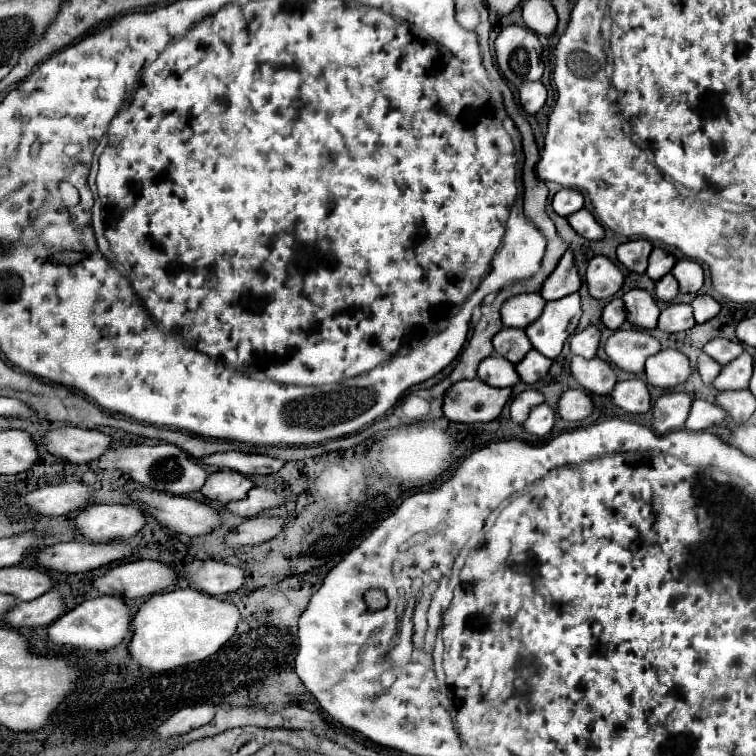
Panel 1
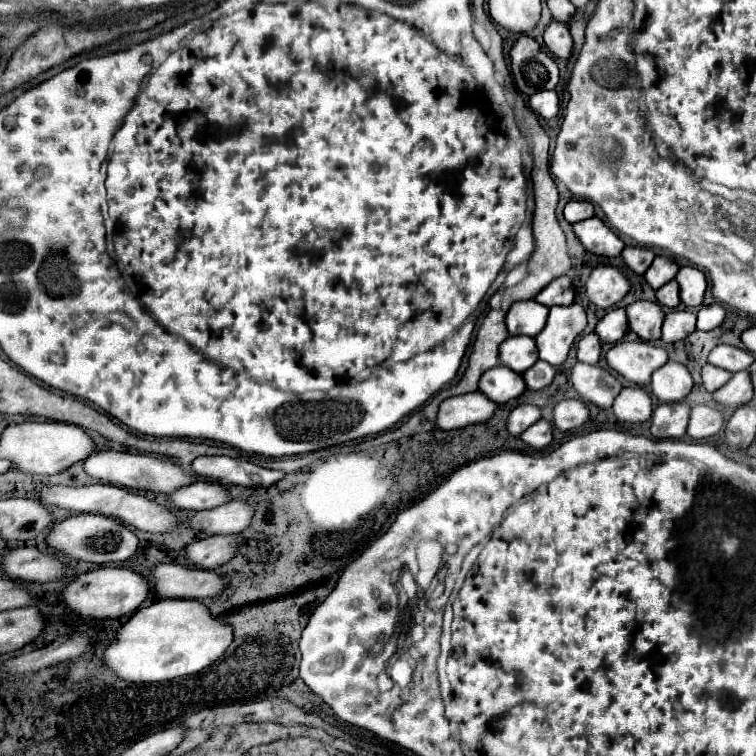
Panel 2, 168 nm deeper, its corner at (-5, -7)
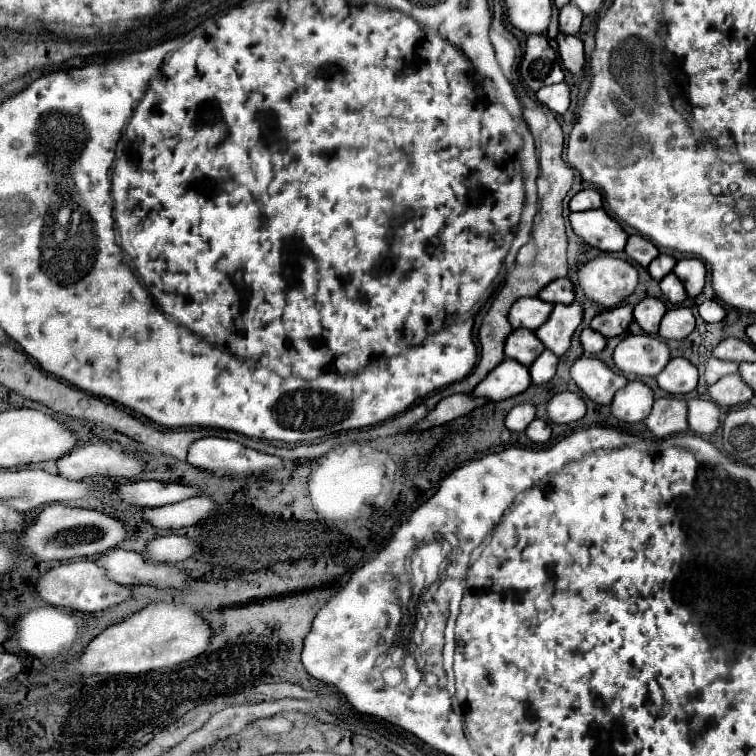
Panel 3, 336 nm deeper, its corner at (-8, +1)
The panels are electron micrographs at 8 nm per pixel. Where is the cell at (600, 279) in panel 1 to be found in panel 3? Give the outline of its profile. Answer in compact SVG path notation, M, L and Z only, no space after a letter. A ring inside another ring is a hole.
M599 255L579 267L579 285L587 299L611 309L623 303L637 287L637 269L619 257Z

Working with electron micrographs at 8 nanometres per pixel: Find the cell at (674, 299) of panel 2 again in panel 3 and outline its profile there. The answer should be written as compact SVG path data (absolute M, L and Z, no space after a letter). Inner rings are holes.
M669 273L669 275L663 277L663 281L661 281L661 291L663 291L663 295L665 295L671 303L675 303L675 305L679 305L679 303L683 303L683 301L687 299L687 293L685 293L683 283L681 283L673 273Z

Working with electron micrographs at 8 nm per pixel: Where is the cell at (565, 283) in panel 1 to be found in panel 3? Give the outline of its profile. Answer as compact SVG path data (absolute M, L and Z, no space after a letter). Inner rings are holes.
M565 277L565 279L555 279L551 281L547 287L543 287L539 291L539 299L543 301L549 301L549 303L563 303L563 305L569 305L573 303L573 285L571 281Z

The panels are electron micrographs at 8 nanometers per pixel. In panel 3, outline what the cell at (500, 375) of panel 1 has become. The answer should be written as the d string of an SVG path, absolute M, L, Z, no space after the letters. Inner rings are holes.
M505 359L497 365L485 381L473 389L473 397L483 397L487 401L503 401L513 395L523 393L531 385L529 369L515 359Z

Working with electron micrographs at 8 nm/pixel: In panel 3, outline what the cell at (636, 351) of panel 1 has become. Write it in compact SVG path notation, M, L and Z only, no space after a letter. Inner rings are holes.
M629 335L615 347L615 365L623 373L655 377L669 363L669 347L651 335Z

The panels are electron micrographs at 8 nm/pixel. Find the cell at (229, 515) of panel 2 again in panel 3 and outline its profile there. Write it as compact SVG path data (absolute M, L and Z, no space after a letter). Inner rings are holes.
M201 495L191 497L173 505L143 509L143 523L155 527L155 529L177 529L199 523L203 517L207 517L213 511L215 503L213 499Z

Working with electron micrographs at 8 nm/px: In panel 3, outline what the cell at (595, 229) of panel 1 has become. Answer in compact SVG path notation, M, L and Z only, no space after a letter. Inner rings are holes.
M605 209L571 213L569 221L571 221L573 231L587 245L601 251L623 251L627 233Z

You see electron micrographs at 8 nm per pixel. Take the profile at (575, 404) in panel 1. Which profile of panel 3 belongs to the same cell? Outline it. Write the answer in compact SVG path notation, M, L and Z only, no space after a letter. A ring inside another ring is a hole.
M571 391L553 395L547 401L547 415L553 423L573 423L585 415L585 401Z

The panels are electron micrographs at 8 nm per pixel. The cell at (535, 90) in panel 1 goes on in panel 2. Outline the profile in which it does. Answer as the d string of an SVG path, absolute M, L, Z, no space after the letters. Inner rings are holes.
M538 91L530 97L530 109L542 119L552 119L558 113L558 95L556 91Z

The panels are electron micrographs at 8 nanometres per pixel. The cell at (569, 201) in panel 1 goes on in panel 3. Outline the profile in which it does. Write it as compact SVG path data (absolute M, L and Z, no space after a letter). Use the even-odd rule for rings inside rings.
M583 189L569 203L571 211L589 211L589 209L599 209L601 205L603 205L603 197L597 189Z

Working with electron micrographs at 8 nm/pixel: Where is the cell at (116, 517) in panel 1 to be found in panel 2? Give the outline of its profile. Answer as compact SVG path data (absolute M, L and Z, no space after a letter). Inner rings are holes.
M80 513L64 519L62 523L56 523L52 527L52 533L46 539L48 547L52 547L56 553L66 555L68 559L76 561L88 561L88 563L110 563L110 561L124 561L132 557L138 549L138 537L124 527L120 521L104 515L94 513Z

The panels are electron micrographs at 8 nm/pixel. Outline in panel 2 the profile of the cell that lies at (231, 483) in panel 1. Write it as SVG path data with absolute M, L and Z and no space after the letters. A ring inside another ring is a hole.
M198 481L194 485L188 485L176 493L170 495L172 505L178 509L190 509L190 511L204 511L214 509L218 505L228 503L232 497L226 487L214 481Z

